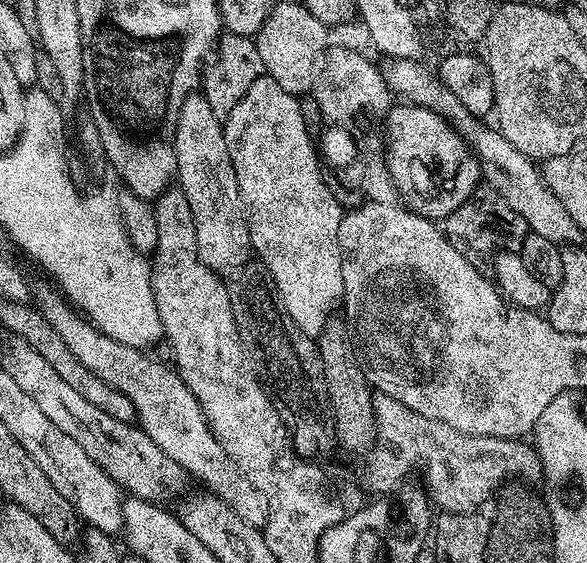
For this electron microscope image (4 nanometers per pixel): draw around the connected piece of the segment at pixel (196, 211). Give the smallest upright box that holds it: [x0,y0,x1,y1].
[175,93,252,273]

